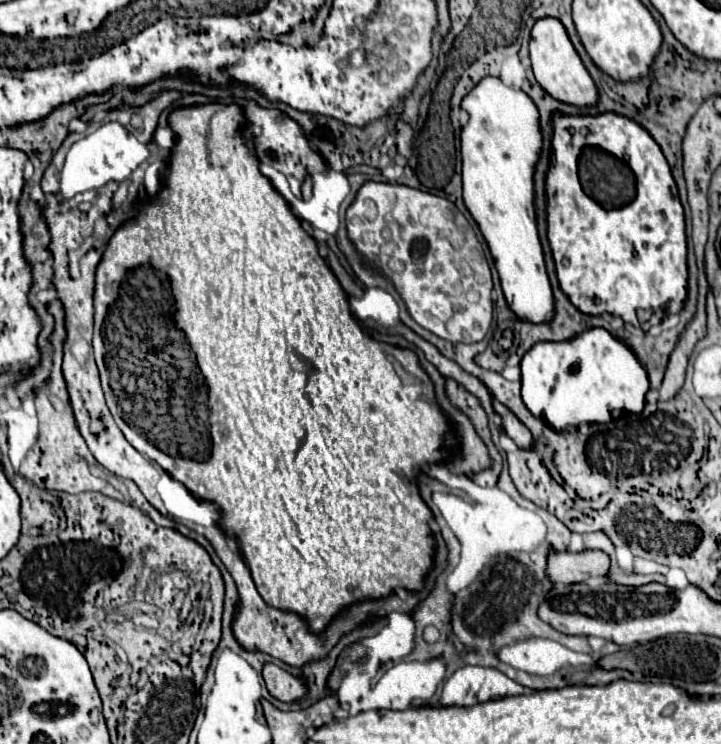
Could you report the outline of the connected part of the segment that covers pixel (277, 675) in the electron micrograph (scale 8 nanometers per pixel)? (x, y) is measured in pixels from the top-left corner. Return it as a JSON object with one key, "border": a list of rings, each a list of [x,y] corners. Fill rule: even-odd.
{"border":[[[273,663],[264,665],[262,675],[269,692],[271,692],[271,696],[275,696],[277,700],[293,702],[293,700],[303,698],[305,692],[307,692],[305,680],[287,674],[287,671]]]}

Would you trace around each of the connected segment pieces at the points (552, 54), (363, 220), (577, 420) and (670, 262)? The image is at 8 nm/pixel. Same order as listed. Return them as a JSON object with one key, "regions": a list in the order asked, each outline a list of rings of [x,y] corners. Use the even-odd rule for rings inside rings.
{"regions":[[[[539,18],[535,22],[531,30],[531,40],[529,40],[529,54],[531,54],[531,66],[533,66],[537,82],[553,98],[567,104],[577,104],[577,106],[591,106],[597,102],[597,86],[593,78],[589,76],[587,68],[583,66],[579,54],[575,52],[561,20]]],[[[367,180],[359,192],[357,192],[357,198],[355,202],[349,206],[347,210],[347,236],[349,240],[355,244],[355,250],[361,254],[363,262],[367,266],[373,266],[377,268],[385,278],[389,278],[389,282],[393,284],[393,288],[399,292],[399,296],[403,298],[409,314],[413,316],[413,320],[431,330],[433,334],[437,334],[439,338],[443,340],[451,340],[451,342],[479,342],[485,338],[489,326],[491,326],[491,318],[493,318],[493,300],[491,300],[491,290],[493,290],[493,282],[491,282],[491,270],[489,270],[489,264],[487,264],[487,258],[483,254],[483,248],[473,232],[473,228],[469,226],[467,218],[457,210],[457,206],[453,202],[449,202],[447,198],[441,198],[437,194],[429,194],[429,192],[423,192],[423,190],[413,190],[411,186],[403,186],[403,184],[389,184],[389,182],[373,182],[373,180]]],[[[605,328],[585,330],[569,342],[537,342],[521,360],[521,384],[523,384],[523,402],[533,416],[543,418],[553,430],[563,430],[565,426],[579,426],[591,422],[607,422],[613,416],[613,410],[627,410],[639,414],[645,404],[645,392],[649,390],[649,378],[641,360],[621,338],[609,334]]],[[[555,112],[553,114],[553,140],[551,140],[549,170],[545,174],[545,194],[547,202],[547,238],[549,238],[549,244],[551,244],[551,250],[553,250],[557,278],[561,280],[563,292],[573,302],[573,306],[577,306],[577,310],[581,310],[583,314],[593,314],[593,316],[609,312],[609,314],[615,314],[615,316],[623,318],[623,322],[627,322],[627,324],[649,330],[651,326],[659,324],[669,312],[677,314],[683,308],[683,302],[687,298],[687,244],[685,244],[683,206],[679,202],[677,184],[671,176],[671,170],[669,170],[669,164],[667,164],[665,156],[663,156],[661,148],[657,146],[657,142],[651,138],[651,134],[643,126],[637,126],[637,122],[633,122],[631,118],[625,118],[621,114],[567,116],[567,114]],[[583,146],[599,146],[603,150],[585,150],[585,154],[581,154]],[[621,160],[625,160],[631,166],[633,174],[635,174],[635,194],[623,194],[623,184],[627,184],[629,168]],[[641,312],[647,312],[647,320],[641,320]]]]}

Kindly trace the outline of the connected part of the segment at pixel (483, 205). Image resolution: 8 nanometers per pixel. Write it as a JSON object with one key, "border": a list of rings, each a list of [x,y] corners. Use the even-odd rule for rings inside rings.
{"border":[[[495,76],[481,78],[475,88],[461,100],[461,108],[469,114],[469,122],[461,128],[461,162],[463,162],[463,202],[475,222],[481,228],[483,238],[495,260],[495,268],[501,278],[503,294],[509,308],[529,322],[549,322],[553,318],[553,292],[545,270],[543,250],[537,236],[535,224],[535,192],[533,174],[541,152],[541,130],[539,130],[539,110],[535,102],[521,90],[505,86]]]}

